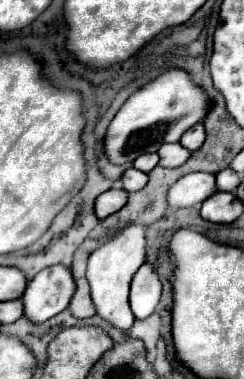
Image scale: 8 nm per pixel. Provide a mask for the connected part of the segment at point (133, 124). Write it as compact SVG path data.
M165 69L153 81L139 87L119 109L105 135L105 153L109 155L111 163L133 163L139 155L157 151L163 143L179 141L181 135L193 125L201 123L207 117L207 113L209 113L209 95L201 89L201 85L185 69Z

